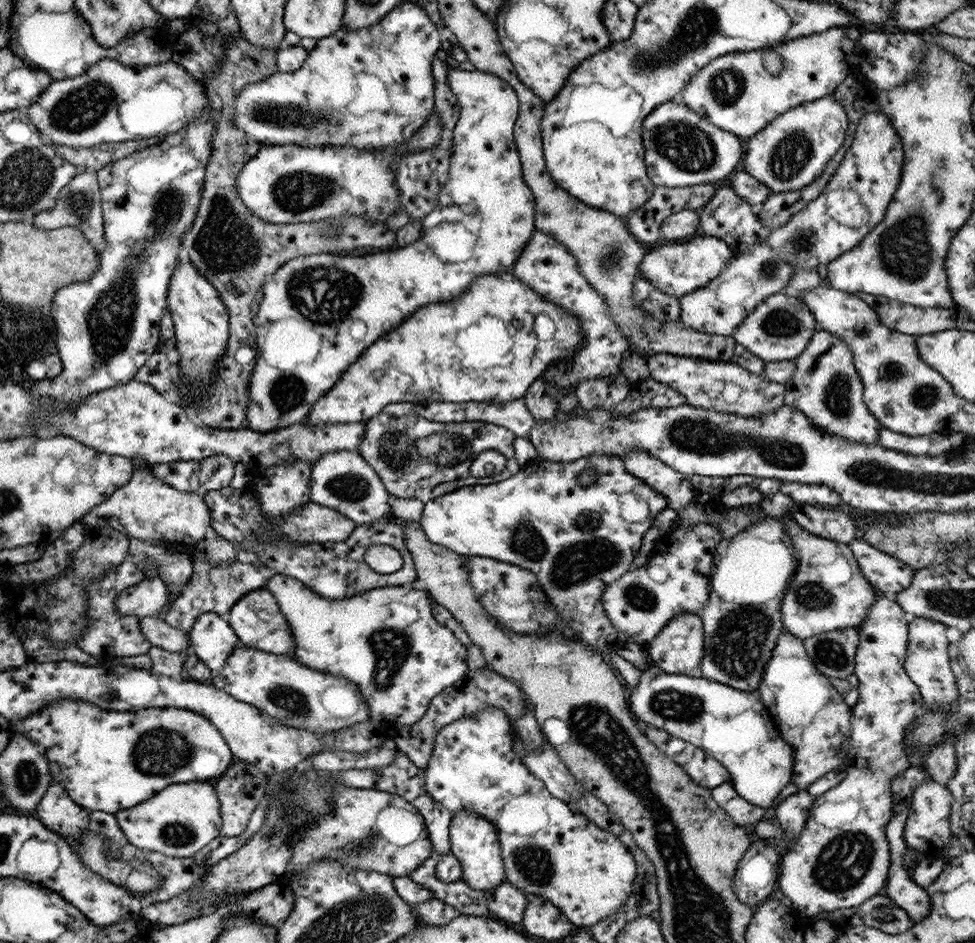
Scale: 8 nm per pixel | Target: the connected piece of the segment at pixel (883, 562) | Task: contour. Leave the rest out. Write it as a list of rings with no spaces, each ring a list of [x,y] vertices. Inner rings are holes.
[[[862,539],[850,540],[848,546],[855,557],[859,572],[877,592],[892,597],[893,594],[910,585],[915,569],[879,552]]]

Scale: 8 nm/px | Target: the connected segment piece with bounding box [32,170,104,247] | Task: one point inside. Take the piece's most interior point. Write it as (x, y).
(77, 204)

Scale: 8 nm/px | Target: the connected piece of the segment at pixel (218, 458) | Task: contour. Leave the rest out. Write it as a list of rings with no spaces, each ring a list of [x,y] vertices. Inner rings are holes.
[[[224,454],[206,456],[197,463],[200,466],[197,491],[201,494],[227,488],[231,477],[234,476],[234,460]]]

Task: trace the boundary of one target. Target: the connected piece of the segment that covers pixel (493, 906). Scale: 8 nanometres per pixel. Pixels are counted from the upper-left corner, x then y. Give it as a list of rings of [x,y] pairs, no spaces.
[[[503,880],[495,889],[485,890],[484,896],[490,918],[519,927],[527,905],[527,897],[519,889]]]

